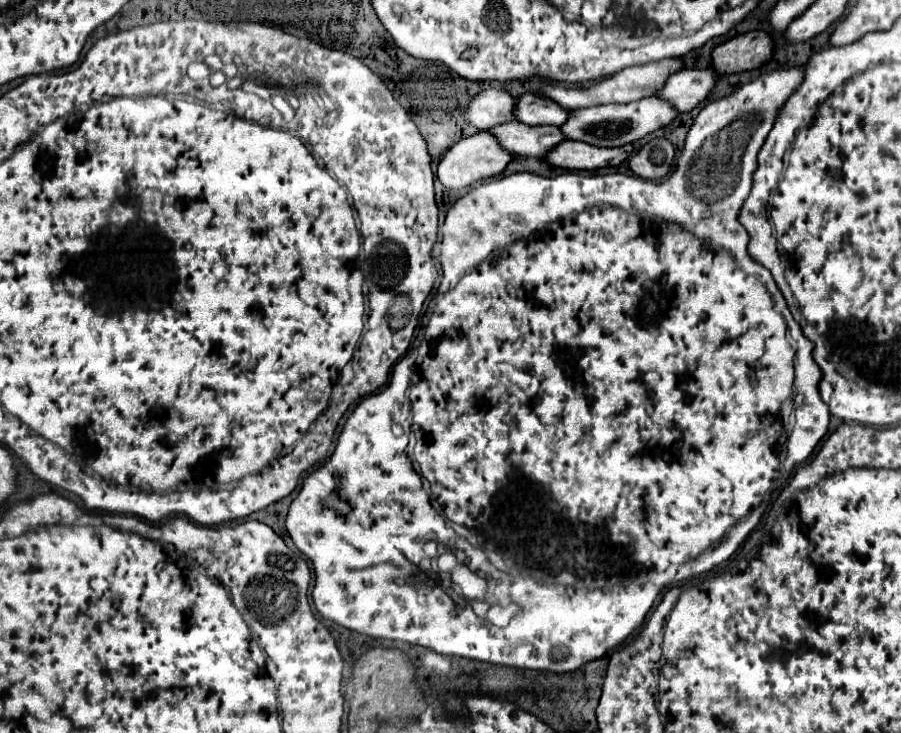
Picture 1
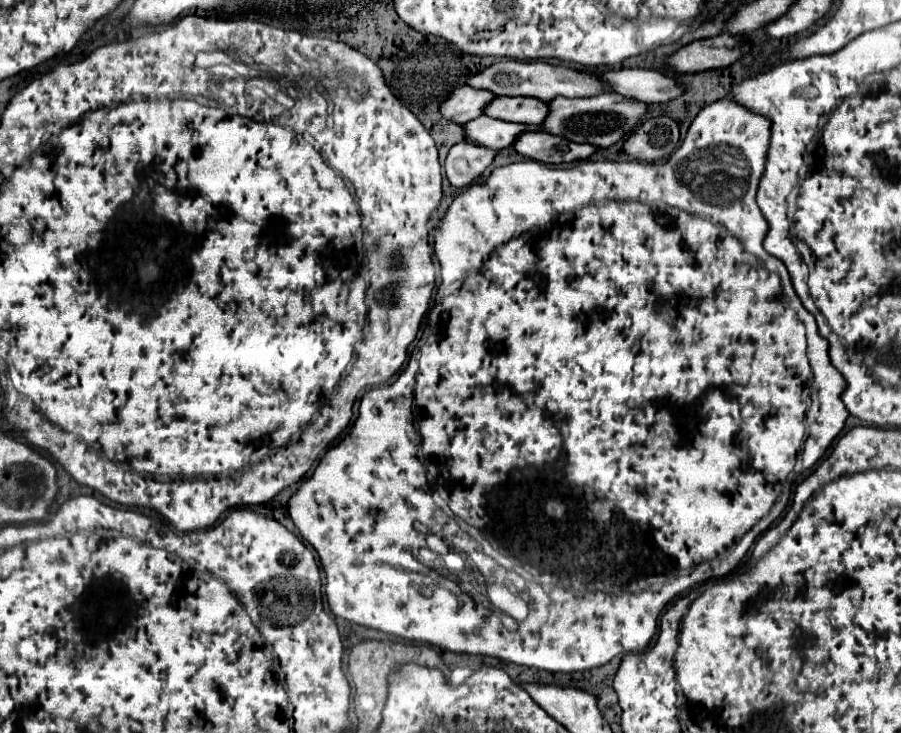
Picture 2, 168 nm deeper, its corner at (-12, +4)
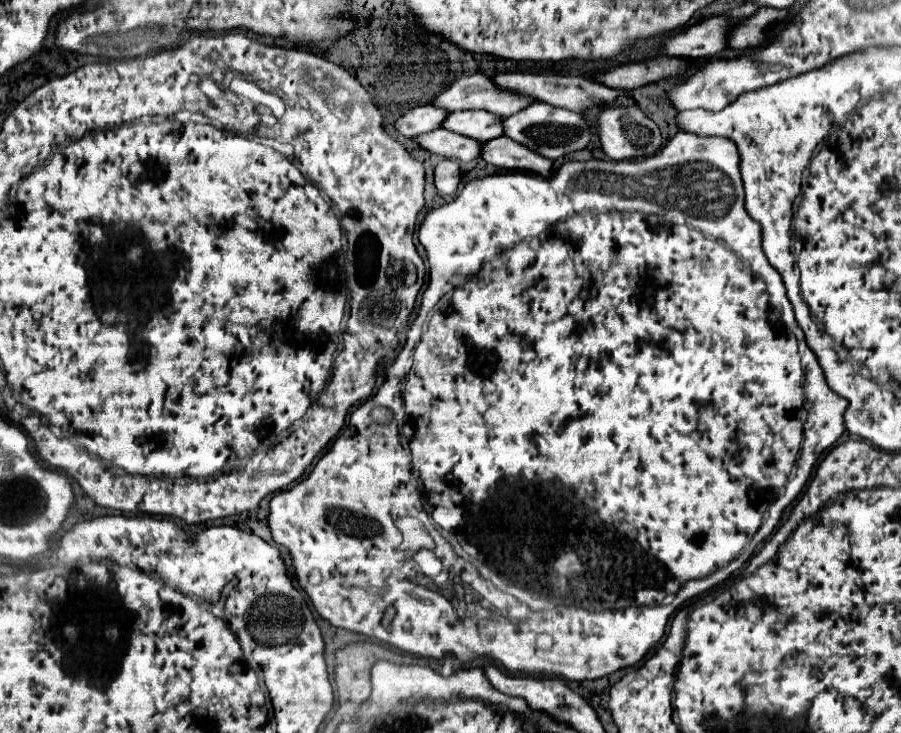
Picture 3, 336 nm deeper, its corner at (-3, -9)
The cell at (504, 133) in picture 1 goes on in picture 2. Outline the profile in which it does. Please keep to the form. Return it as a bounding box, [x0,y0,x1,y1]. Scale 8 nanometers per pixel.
[464,115,542,151]

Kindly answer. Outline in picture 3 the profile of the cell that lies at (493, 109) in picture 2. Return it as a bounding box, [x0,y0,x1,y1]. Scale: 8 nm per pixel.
[441,110,503,142]

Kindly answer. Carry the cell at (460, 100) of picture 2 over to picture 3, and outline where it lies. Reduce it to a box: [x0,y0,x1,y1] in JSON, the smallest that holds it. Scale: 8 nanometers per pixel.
[393,104,449,138]

